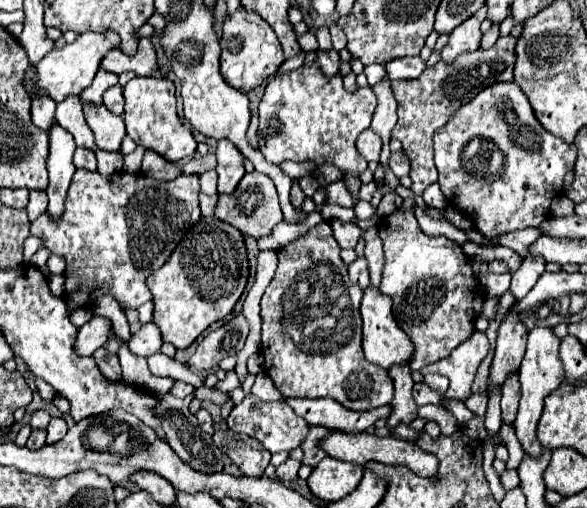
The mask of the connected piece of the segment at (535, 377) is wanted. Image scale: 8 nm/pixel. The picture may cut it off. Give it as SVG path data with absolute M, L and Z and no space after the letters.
M534 326L528 332L528 348L526 356L520 364L520 384L522 384L522 400L520 400L520 410L514 420L516 436L522 444L522 450L528 452L530 456L538 456L542 452L542 444L536 438L536 424L540 420L542 408L544 408L544 398L554 392L562 380L564 380L564 368L560 360L560 338L554 334L554 328L550 326Z

